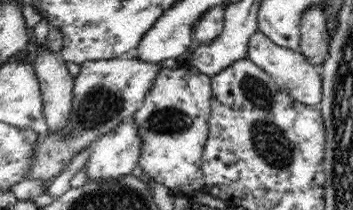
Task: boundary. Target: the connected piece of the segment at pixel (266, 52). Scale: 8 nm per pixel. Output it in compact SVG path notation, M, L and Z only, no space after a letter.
M258 30L250 36L247 58L265 70L274 79L280 90L288 93L294 100L308 106L314 106L322 100L322 80L314 70L314 65L299 50L282 48Z

